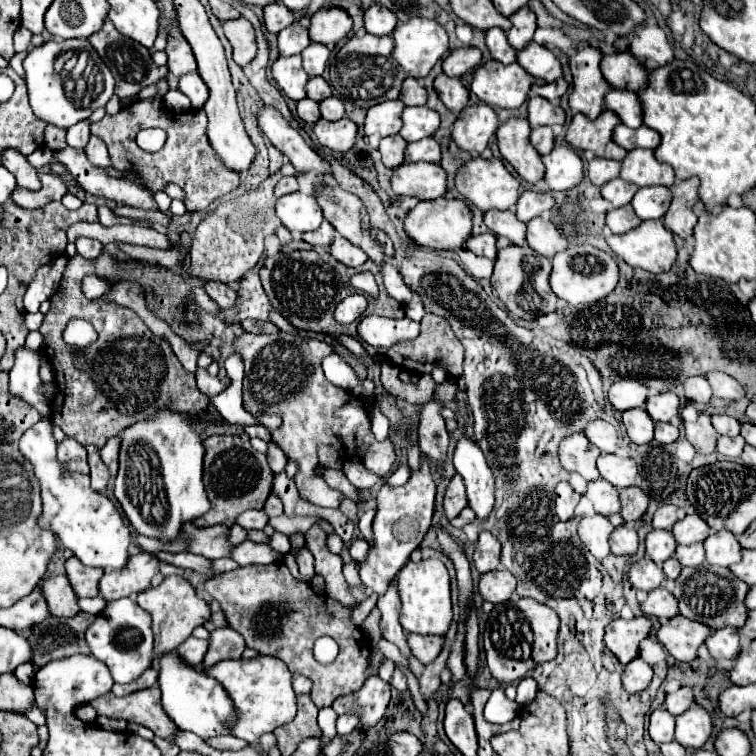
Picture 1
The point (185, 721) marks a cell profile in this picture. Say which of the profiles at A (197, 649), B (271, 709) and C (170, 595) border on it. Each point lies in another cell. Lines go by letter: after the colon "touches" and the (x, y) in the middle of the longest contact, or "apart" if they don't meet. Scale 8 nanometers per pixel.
A: touches (183, 661)
B: touches (225, 692)
C: touches (164, 654)

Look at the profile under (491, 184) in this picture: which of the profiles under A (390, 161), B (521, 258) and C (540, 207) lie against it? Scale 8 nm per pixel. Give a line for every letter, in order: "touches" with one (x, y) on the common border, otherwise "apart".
A: apart
B: apart
C: touches (517, 199)

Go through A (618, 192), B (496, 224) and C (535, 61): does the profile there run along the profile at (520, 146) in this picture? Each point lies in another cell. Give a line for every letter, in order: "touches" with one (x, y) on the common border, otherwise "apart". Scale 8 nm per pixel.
A: apart
B: apart
C: apart

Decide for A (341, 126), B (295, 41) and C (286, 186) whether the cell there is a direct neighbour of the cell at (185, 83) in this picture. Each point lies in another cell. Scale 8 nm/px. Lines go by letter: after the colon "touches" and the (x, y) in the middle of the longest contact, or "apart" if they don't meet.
A: apart
B: apart
C: apart

